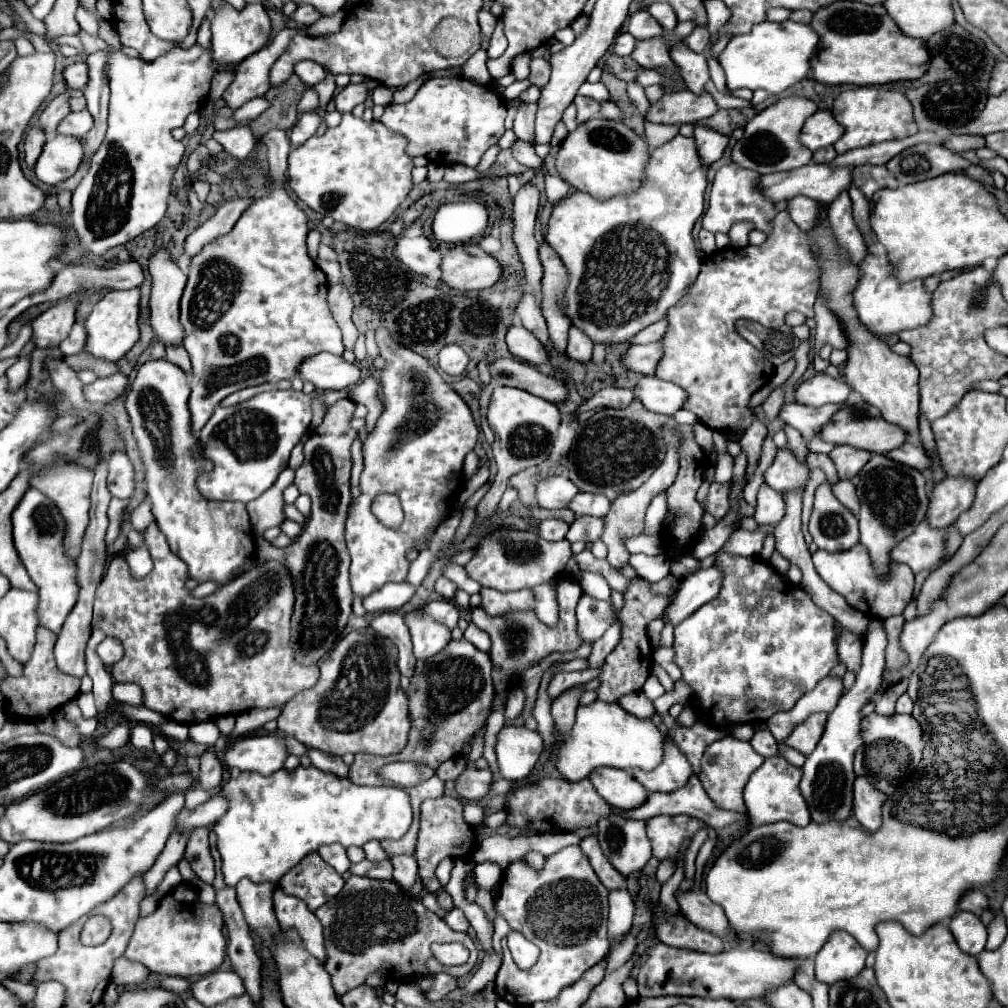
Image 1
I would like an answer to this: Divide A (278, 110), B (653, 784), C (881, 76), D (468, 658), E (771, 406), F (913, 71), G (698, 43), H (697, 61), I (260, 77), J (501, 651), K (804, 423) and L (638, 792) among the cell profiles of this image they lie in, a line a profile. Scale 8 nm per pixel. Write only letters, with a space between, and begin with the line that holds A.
A
B
C F
D
E
G
H
I
J
K
L

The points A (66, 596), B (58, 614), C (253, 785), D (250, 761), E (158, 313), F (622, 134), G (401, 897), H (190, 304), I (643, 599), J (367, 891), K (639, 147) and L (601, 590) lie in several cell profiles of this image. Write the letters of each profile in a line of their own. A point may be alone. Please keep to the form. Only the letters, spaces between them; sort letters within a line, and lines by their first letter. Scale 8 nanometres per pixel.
A B
C
D
E
F K
G J
H
I
L

